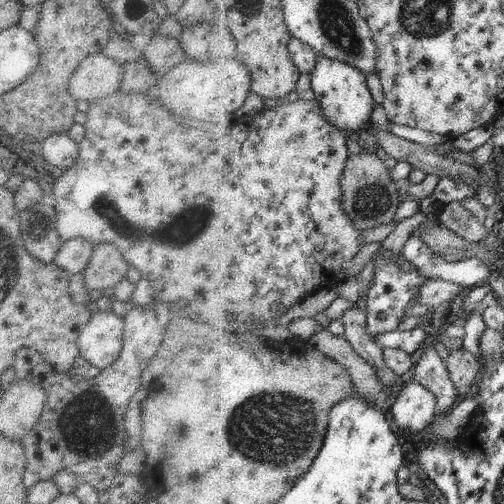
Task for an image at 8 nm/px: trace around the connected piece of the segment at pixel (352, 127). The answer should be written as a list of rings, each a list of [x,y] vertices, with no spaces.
[[[320,56],[316,70],[312,74],[316,99],[322,105],[324,116],[345,134],[356,137],[362,130],[368,130],[377,100],[369,85],[369,76],[359,68]]]

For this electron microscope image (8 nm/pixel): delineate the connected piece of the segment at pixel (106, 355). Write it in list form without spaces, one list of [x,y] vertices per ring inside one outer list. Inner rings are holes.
[[[112,311],[93,313],[77,340],[87,365],[102,370],[116,362],[123,347],[124,325],[123,318],[118,318]]]

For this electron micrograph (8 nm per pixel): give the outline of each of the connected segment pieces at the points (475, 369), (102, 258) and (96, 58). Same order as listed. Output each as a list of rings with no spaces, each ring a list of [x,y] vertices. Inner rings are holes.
[[[464,348],[450,353],[447,360],[452,378],[463,397],[471,395],[476,376],[483,368],[482,359],[470,354]]]
[[[100,243],[93,250],[92,258],[84,270],[85,285],[92,290],[114,288],[126,277],[129,264],[122,253],[110,243]]]
[[[100,52],[86,57],[79,64],[71,76],[69,91],[77,101],[93,103],[118,91],[124,76],[124,66]]]

